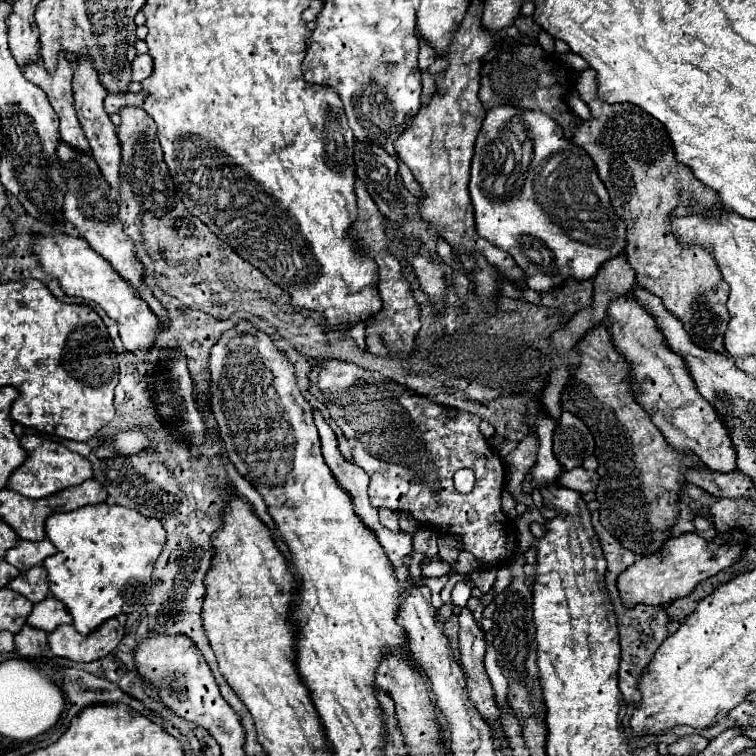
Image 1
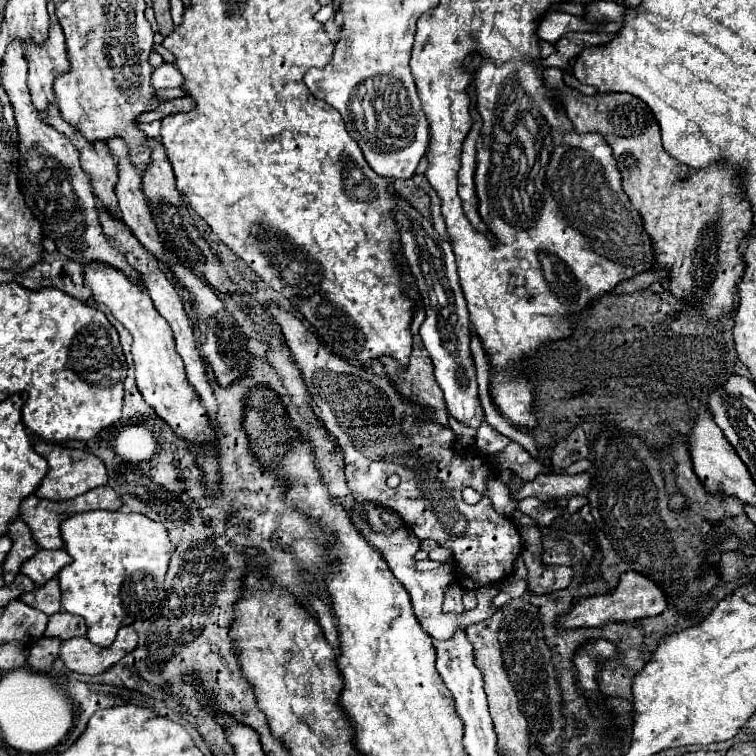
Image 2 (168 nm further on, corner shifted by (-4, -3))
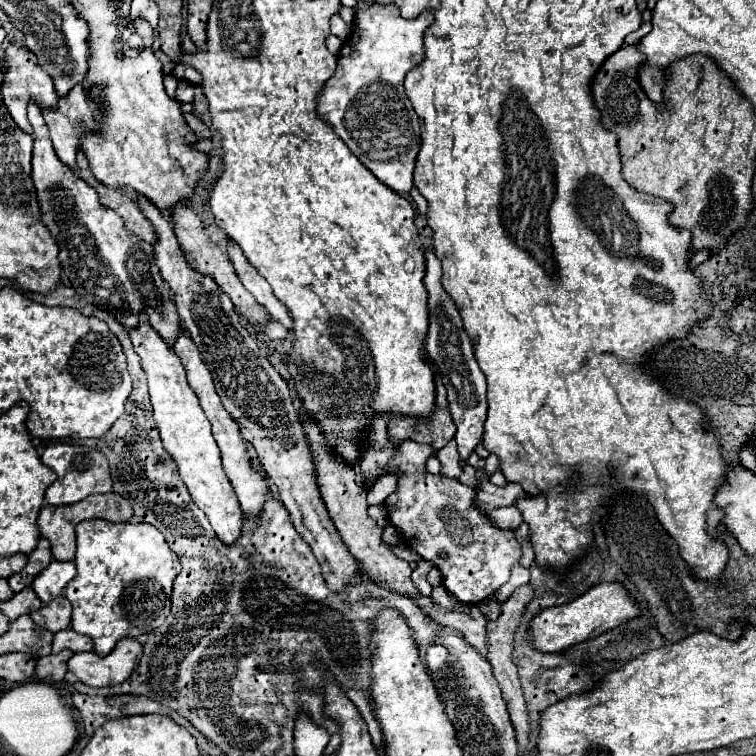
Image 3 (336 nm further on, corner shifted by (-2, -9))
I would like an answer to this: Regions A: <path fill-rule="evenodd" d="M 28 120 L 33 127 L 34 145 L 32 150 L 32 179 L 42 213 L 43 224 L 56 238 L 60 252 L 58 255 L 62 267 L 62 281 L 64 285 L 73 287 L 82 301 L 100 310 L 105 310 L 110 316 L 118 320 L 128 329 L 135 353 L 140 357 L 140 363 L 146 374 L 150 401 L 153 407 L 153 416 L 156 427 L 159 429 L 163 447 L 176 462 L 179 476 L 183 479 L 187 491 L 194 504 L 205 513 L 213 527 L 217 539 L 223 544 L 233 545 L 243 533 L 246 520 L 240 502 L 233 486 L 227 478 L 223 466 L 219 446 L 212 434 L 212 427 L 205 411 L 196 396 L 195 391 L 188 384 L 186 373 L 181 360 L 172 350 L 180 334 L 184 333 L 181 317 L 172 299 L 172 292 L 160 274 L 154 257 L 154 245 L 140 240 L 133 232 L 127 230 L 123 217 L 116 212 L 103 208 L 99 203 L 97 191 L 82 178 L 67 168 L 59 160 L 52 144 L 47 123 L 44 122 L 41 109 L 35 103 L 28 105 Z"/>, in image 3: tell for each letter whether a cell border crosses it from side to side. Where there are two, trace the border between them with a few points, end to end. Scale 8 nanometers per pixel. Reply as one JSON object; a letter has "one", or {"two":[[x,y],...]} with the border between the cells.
{"A":{"two":[[128,330],[137,324],[138,318],[143,313],[152,329],[171,348]]}}

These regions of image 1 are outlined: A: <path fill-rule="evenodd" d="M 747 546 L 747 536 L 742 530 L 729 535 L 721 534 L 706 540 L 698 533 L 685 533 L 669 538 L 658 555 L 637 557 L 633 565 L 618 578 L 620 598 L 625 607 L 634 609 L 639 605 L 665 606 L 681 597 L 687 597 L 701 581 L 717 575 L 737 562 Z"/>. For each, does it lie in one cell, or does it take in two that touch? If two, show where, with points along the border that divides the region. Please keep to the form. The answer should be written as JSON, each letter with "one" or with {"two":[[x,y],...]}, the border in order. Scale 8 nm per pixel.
{"A":"one"}

